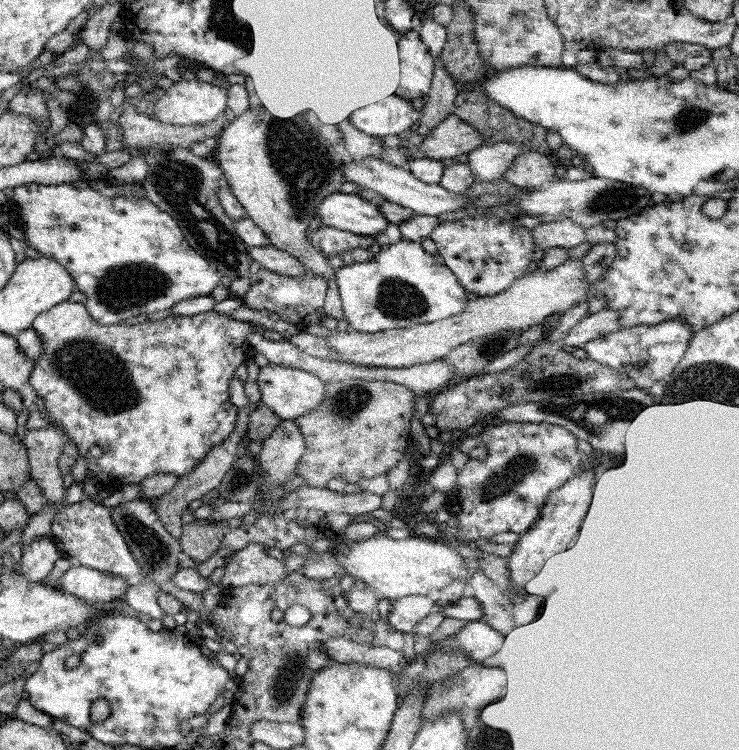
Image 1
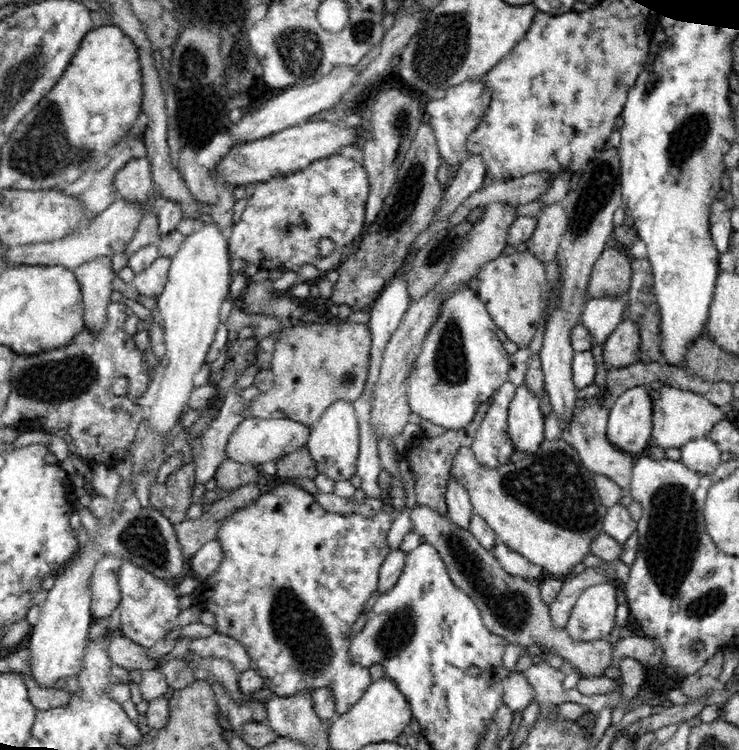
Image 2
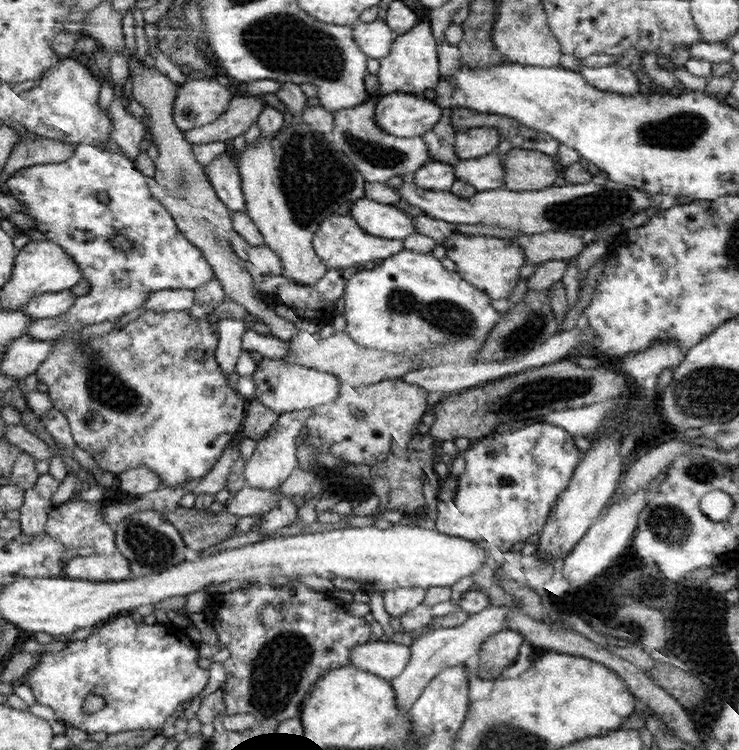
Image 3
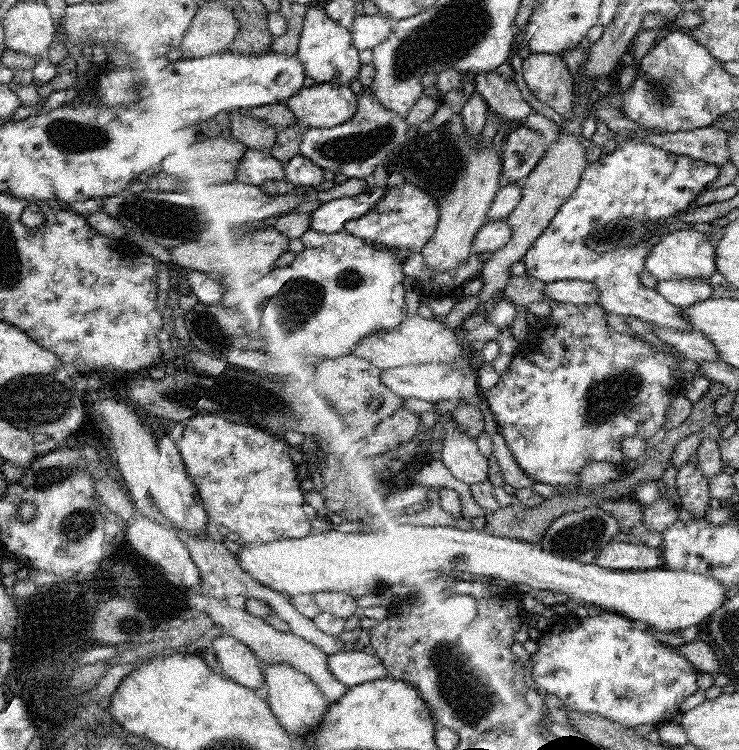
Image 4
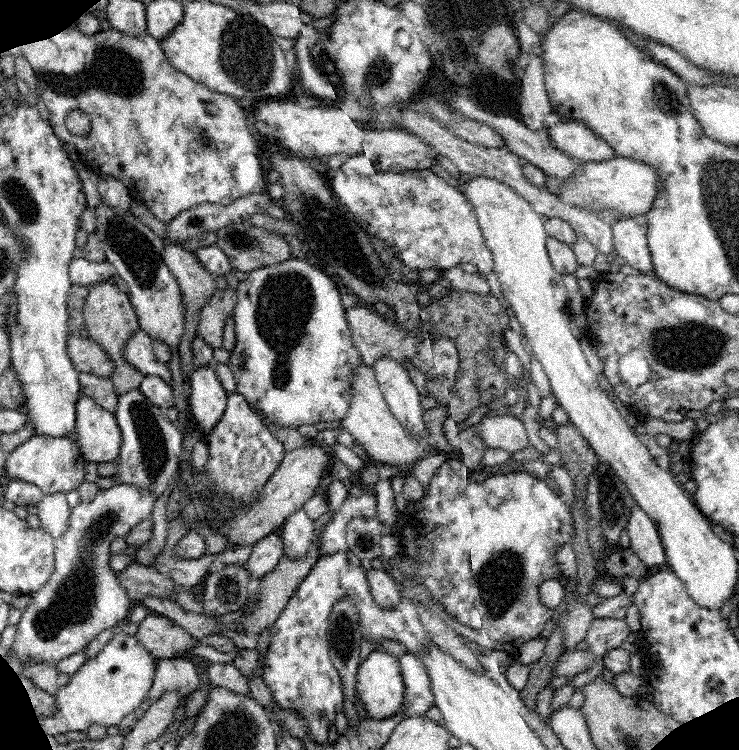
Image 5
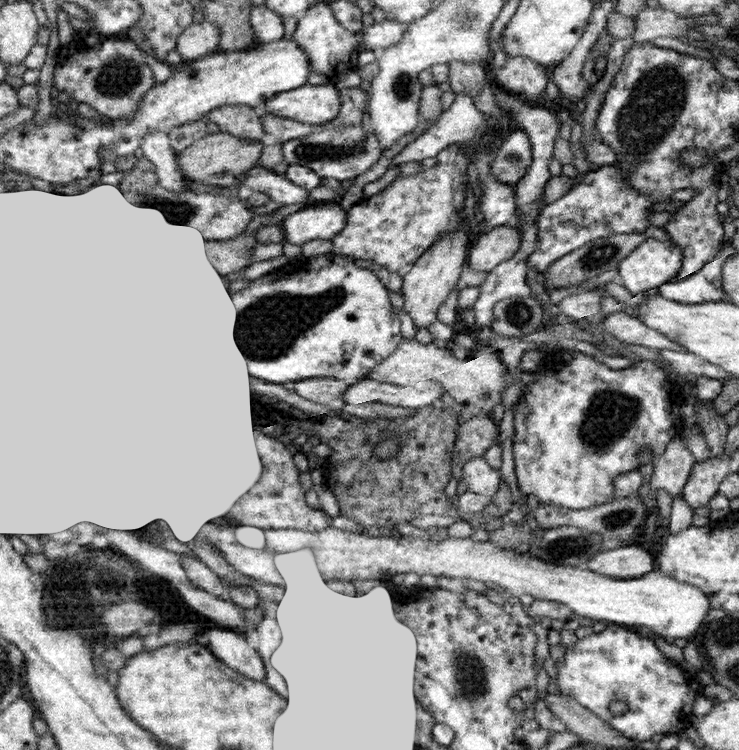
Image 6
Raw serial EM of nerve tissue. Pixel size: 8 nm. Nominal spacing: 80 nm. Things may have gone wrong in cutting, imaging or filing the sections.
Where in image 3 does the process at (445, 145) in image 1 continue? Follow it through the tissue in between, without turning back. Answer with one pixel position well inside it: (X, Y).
(472, 144)

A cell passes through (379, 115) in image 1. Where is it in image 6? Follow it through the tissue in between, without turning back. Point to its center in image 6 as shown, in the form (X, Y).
(313, 104)

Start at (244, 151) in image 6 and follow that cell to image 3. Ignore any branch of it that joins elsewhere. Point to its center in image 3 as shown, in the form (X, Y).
(522, 170)

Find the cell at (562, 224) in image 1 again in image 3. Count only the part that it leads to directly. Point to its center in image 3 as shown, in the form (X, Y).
(537, 249)

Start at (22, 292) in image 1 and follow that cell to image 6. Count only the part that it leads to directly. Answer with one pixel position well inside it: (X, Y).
(654, 263)

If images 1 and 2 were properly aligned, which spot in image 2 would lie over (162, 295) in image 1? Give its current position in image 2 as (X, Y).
(396, 595)

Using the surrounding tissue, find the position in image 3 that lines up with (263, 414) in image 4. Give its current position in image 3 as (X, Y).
(491, 421)

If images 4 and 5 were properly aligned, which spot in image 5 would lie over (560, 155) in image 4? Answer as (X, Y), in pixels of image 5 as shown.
(248, 619)

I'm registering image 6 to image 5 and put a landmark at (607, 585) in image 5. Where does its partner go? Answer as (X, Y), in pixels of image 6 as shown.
(658, 511)

